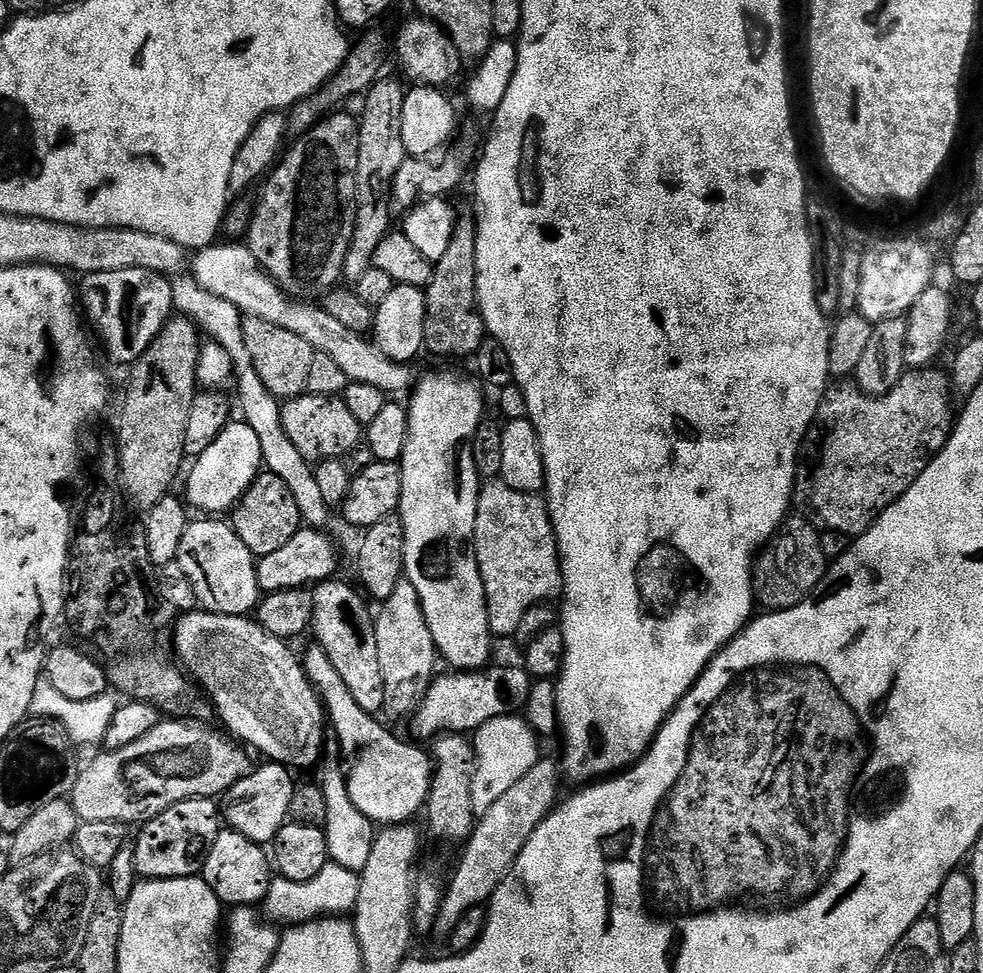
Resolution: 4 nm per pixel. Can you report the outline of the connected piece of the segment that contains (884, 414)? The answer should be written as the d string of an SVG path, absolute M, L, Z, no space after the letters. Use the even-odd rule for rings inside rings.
M936 366L905 371L904 377L898 382L898 386L894 386L894 390L890 390L890 394L886 394L885 396L868 396L855 382L833 383L825 390L822 402L818 406L818 414L814 418L811 429L804 436L804 443L800 449L800 458L796 465L795 507L799 509L807 520L812 521L817 529L825 532L841 532L849 536L849 538L860 536L895 500L900 500L902 494L906 494L906 490L910 490L910 486L920 477L922 470L926 470L929 462L944 449L946 442L952 437L954 427L952 396L954 397L954 389L949 377L945 373L943 376L936 369Z

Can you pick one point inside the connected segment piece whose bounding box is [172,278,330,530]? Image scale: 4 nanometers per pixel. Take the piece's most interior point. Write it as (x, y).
(223, 323)

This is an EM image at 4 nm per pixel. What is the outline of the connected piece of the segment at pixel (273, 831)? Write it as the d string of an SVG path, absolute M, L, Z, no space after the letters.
M264 762L264 765L253 767L247 776L242 777L234 786L230 786L230 790L224 793L222 797L222 820L231 831L242 834L246 838L250 838L250 842L261 846L268 846L275 841L278 830L282 830L282 826L289 823L290 820L290 798L294 798L294 790L297 781L292 780L294 776L293 769L287 768L284 764L274 764Z

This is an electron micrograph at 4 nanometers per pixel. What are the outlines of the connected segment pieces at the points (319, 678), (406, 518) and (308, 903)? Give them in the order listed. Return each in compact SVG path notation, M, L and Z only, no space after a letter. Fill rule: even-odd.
M312 644L307 650L306 656L302 658L304 672L311 681L313 687L321 698L321 703L325 708L327 719L336 730L336 736L340 739L340 749L342 764L346 769L348 777L348 789L350 790L350 802L366 814L366 818L376 826L391 826L394 824L406 824L413 818L411 816L421 815L422 809L427 805L430 786L432 785L432 769L434 767L431 755L419 748L421 745L407 744L404 740L399 740L390 729L384 724L379 724L377 717L373 713L362 710L358 702L354 702L354 694L346 690L346 682L342 682L338 670L326 656L320 645Z
M432 372L421 380L419 377L410 392L412 401L406 404L408 437L404 455L398 461L402 478L398 515L404 527L404 574L418 590L422 614L426 614L426 626L430 626L430 634L434 634L437 653L443 659L445 656L452 663L449 665L461 672L474 672L489 667L491 660L488 659L492 656L494 643L488 621L486 590L472 545L482 487L482 477L474 466L472 443L481 420L486 416L485 389L469 376L463 376L460 372Z
M329 862L314 878L308 882L292 882L290 878L277 875L268 888L268 896L262 902L262 912L269 921L277 922L281 920L284 926L295 926L297 924L307 924L315 922L329 914L340 914L336 912L351 913L356 907L358 890L360 889L360 877L355 872L346 870L346 866L338 866Z

